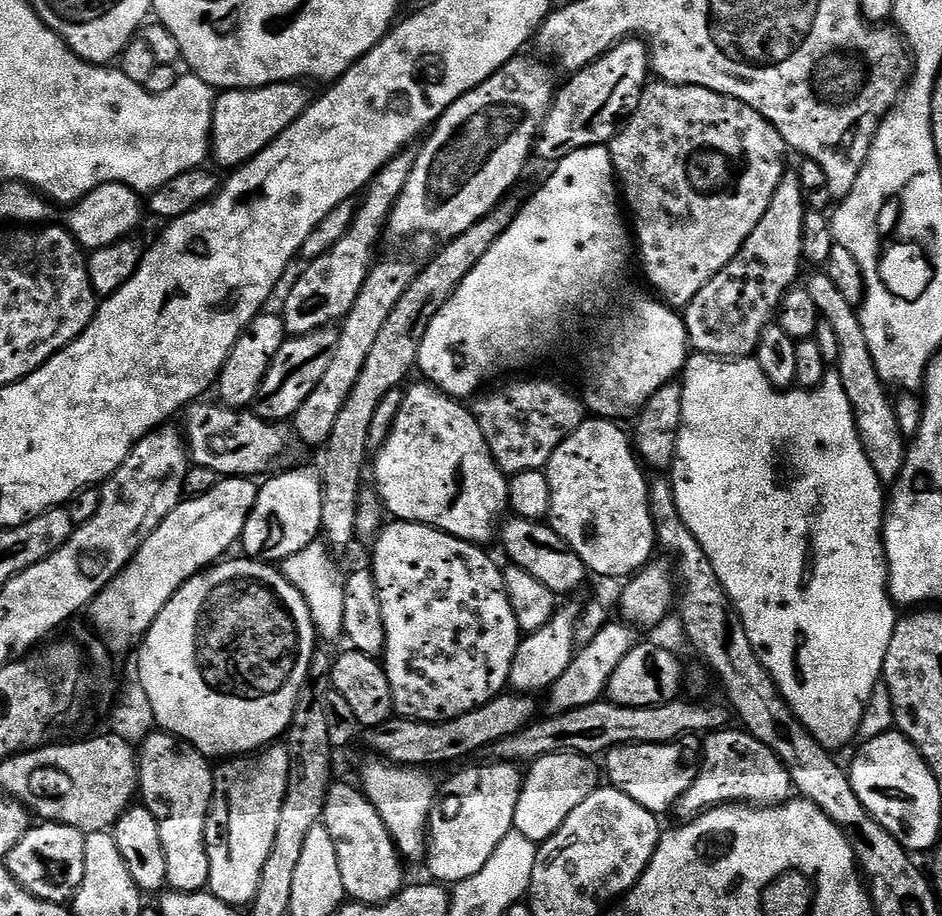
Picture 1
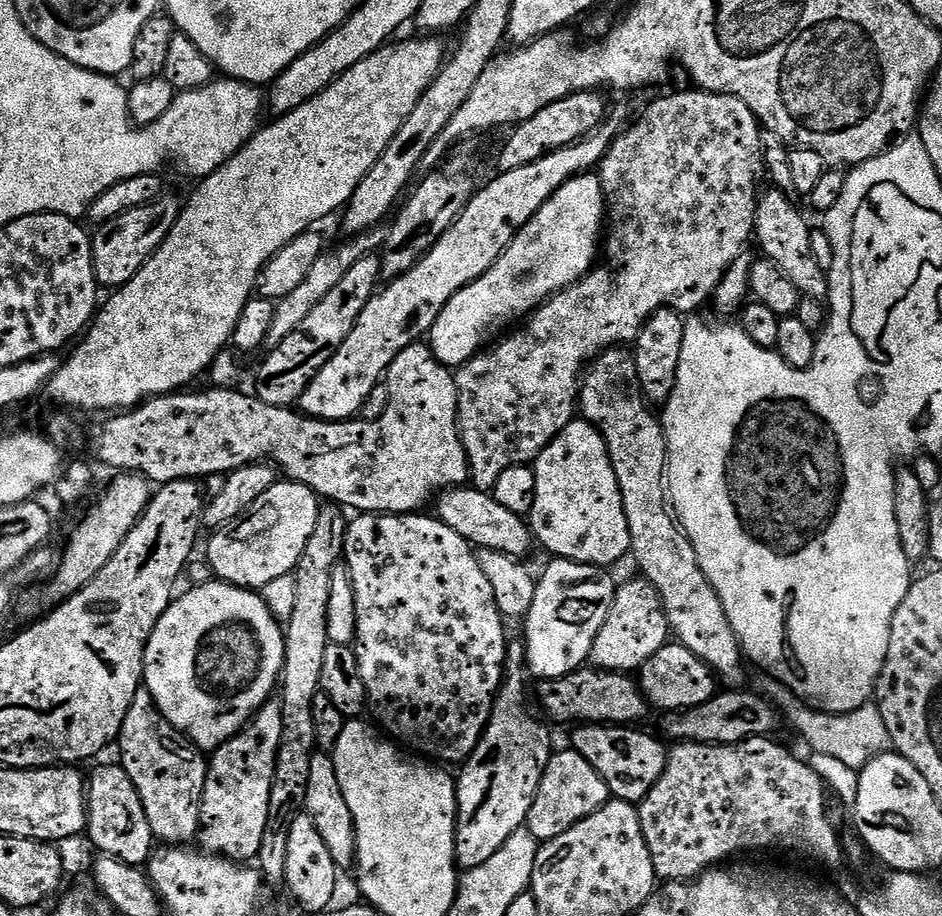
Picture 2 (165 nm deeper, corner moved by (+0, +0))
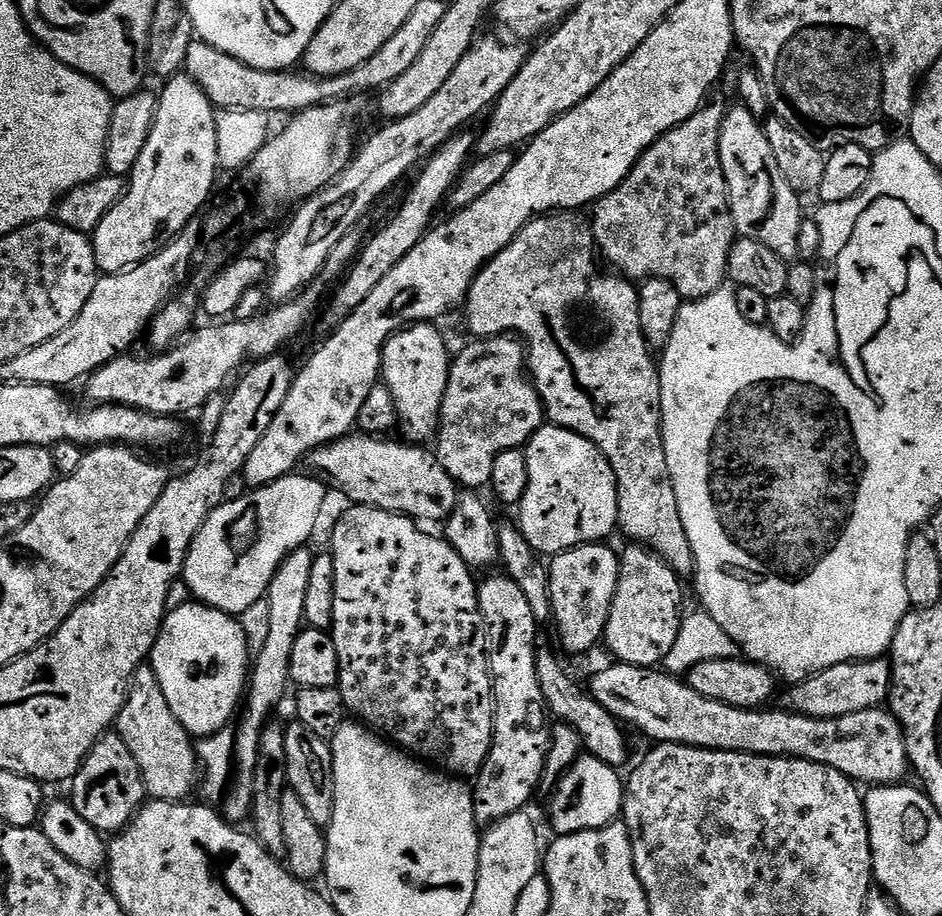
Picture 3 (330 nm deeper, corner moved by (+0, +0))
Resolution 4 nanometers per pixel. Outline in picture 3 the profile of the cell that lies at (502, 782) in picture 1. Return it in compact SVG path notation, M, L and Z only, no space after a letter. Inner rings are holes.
M506 574L499 575L492 576L489 580L481 579L478 584L480 609L488 626L488 667L492 669L492 699L496 706L492 749L474 780L476 822L480 826L491 826L497 820L529 807L528 803L531 802L536 787L541 787L548 747L552 741L553 721L550 719L546 698L542 694L542 685L538 683L538 621L534 618L534 610L530 610L530 602L526 602L526 594L518 590L518 582L514 582Z

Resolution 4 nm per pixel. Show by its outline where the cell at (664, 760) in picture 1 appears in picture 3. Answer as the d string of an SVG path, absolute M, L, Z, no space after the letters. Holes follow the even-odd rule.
M544 646L537 647L536 665L538 666L538 683L542 685L542 694L548 703L549 713L557 721L571 724L578 730L580 743L586 749L587 755L598 757L614 769L623 769L623 764L628 760L628 740L624 737L625 729L621 721L605 710L585 689L583 692L572 681L572 676L564 669L563 662L550 649Z

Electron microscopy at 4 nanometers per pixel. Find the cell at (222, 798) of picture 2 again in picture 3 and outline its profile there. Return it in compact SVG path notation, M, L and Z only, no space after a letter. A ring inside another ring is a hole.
M305 546L294 550L278 566L274 578L270 582L266 599L270 606L270 622L266 630L266 642L262 650L255 653L254 663L250 668L250 679L246 685L246 699L235 725L236 758L234 761L234 783L222 801L222 815L229 822L247 821L252 814L254 798L253 777L258 766L258 746L262 742L262 730L273 719L272 711L284 700L290 689L290 658L294 654L294 642L298 642L298 634L304 631L306 621L306 589L310 587L310 570L314 570L316 556L311 547Z

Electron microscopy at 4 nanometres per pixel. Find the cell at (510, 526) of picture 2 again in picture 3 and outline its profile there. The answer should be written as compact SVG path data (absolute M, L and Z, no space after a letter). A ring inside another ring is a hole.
M349 434L343 440L334 440L314 449L306 457L306 464L313 468L311 471L317 477L323 478L329 485L332 483L346 499L352 500L348 502L353 505L397 512L417 522L447 521L462 495L456 480L446 474L435 451L407 442L395 444L388 439L392 438Z

